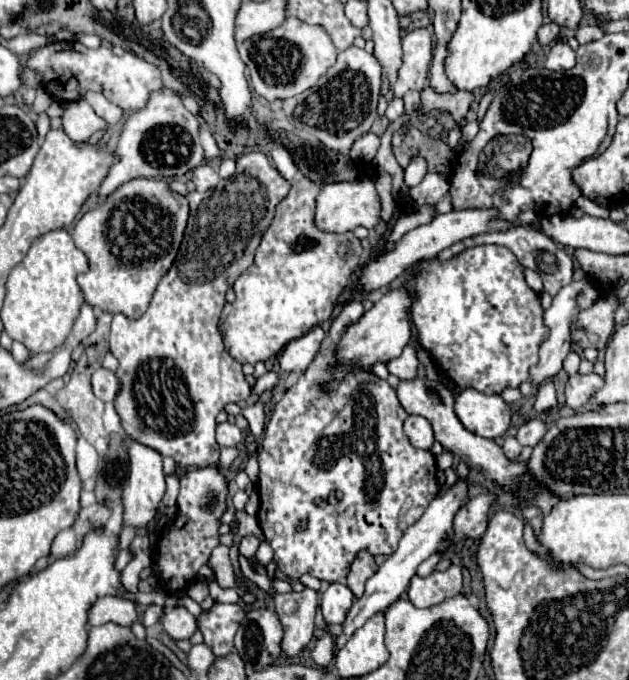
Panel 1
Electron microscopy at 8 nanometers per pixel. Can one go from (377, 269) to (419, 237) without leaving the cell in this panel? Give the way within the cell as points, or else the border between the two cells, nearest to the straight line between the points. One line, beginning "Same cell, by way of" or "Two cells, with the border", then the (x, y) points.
Same cell, by way of (399, 260)

